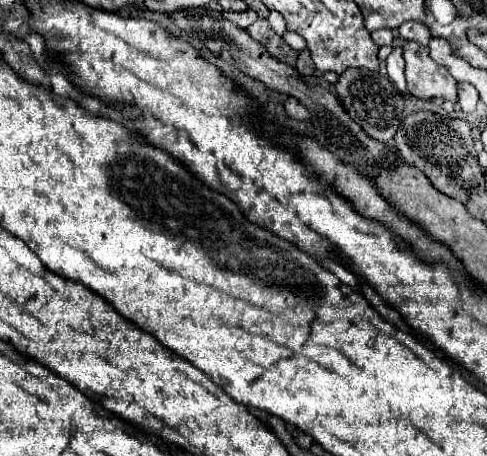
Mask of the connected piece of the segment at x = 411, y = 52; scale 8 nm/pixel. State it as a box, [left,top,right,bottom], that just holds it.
[406,41,456,103]

